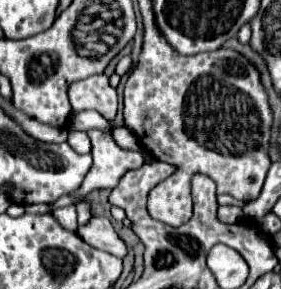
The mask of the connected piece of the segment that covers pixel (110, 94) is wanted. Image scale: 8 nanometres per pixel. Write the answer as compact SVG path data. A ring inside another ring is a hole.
M105 74L89 76L77 84L71 84L69 100L73 112L97 110L109 122L113 122L117 114L117 92Z

